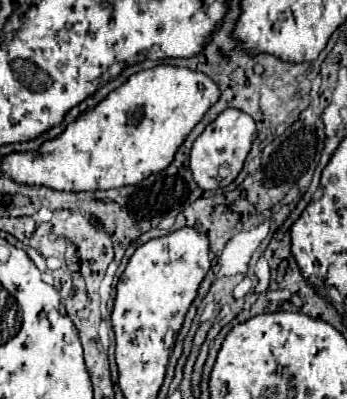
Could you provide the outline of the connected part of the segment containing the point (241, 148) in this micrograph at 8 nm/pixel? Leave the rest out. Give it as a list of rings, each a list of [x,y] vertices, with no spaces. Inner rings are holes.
[[[229,108],[225,112],[221,112],[205,130],[203,134],[195,140],[193,148],[191,148],[191,172],[195,182],[203,188],[203,190],[215,190],[215,188],[223,188],[227,184],[231,184],[241,168],[243,162],[251,150],[253,144],[253,136],[255,136],[255,120],[235,108]]]

